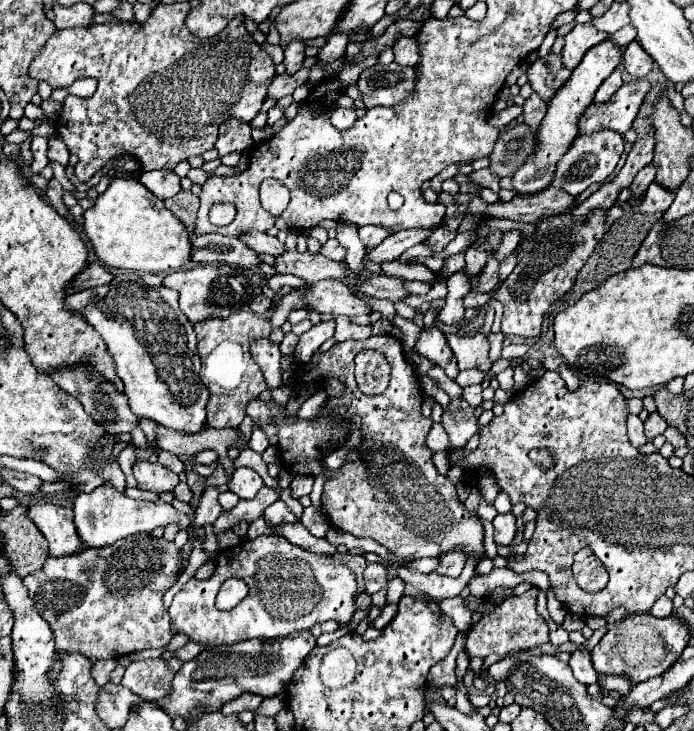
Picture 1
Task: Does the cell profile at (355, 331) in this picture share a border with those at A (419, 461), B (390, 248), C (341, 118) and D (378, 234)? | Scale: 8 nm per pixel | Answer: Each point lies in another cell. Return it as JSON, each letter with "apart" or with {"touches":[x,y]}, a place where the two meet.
{"A":{"touches":[354,339]},"B":"apart","C":"apart","D":"apart"}

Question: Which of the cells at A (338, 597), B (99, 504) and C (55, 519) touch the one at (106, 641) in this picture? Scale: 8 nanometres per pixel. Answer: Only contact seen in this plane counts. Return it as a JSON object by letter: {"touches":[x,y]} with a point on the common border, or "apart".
{"A":{"touches":[170,620]},"B":{"touches":[118,539]},"C":{"touches":[68,555]}}

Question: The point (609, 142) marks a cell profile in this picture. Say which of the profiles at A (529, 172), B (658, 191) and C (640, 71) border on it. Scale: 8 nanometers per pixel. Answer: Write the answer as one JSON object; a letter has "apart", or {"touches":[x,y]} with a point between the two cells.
{"A":{"touches":[559,160]},"B":"apart","C":"apart"}

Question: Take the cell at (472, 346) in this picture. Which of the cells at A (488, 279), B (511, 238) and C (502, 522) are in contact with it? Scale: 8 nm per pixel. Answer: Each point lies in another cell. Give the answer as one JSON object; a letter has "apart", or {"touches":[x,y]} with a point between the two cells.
{"A":"apart","B":"apart","C":"apart"}

